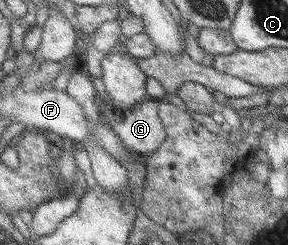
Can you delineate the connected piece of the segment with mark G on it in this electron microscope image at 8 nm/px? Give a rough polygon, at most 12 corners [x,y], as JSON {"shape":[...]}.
{"shape":[[158,102],[121,112],[111,128],[140,158],[166,138]]}

